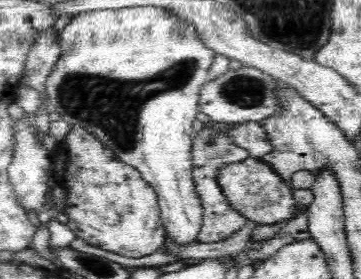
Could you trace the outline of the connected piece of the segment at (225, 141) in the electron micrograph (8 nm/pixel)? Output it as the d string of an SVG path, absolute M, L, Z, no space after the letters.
M213 123L205 124L192 141L193 180L203 205L203 226L199 230L197 241L219 242L229 238L233 232L241 230L249 222L244 216L241 216L239 211L232 208L227 197L223 194L223 189L217 180L219 169L229 164L243 162L243 160L250 158L250 152L233 144L231 135L227 135L223 128L221 129L220 126Z

